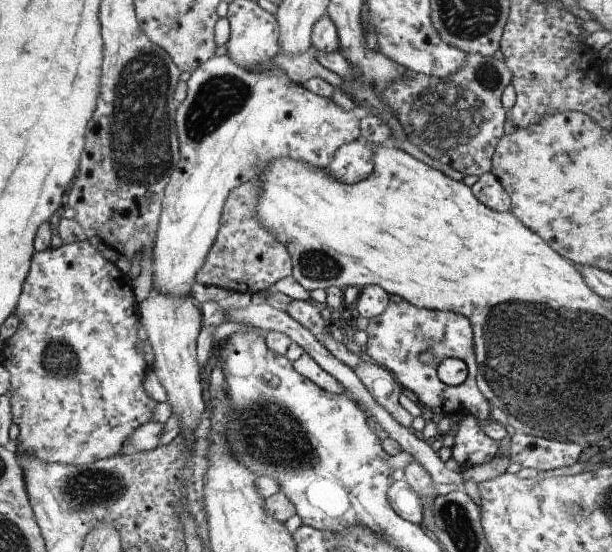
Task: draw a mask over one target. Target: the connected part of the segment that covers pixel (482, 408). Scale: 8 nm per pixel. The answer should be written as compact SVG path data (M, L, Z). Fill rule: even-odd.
M391 294L387 310L369 320L366 331L366 357L389 369L426 414L436 418L446 412L461 411L476 416L481 423L492 419L491 401L477 382L480 368L471 319L456 312L416 307L400 295ZM428 352L434 355L434 359L426 363L423 355ZM448 358L459 359L468 367L468 376L459 386L448 386L444 379L440 379L440 363Z

